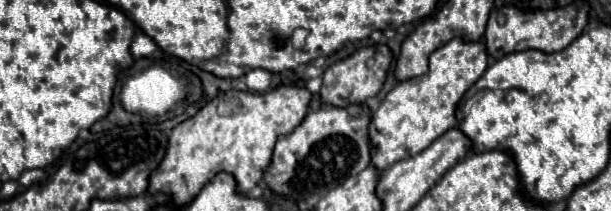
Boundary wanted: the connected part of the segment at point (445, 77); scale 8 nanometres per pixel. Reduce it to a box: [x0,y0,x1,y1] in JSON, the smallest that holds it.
[369,37,487,171]

